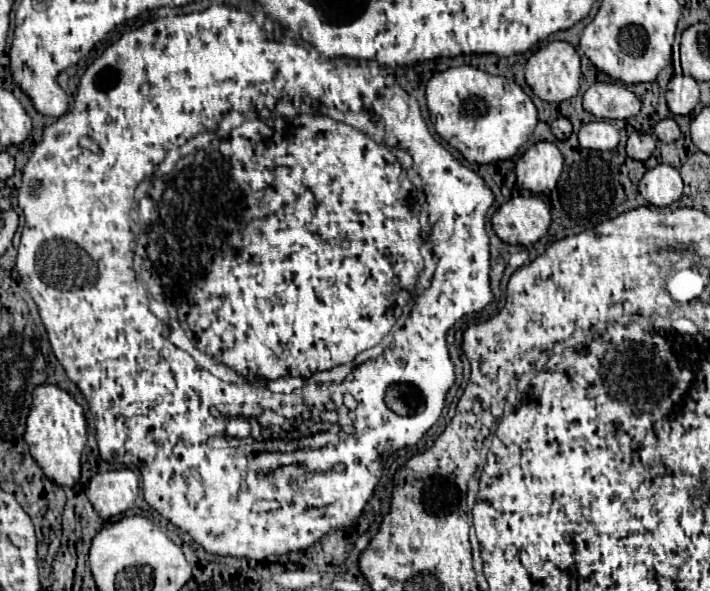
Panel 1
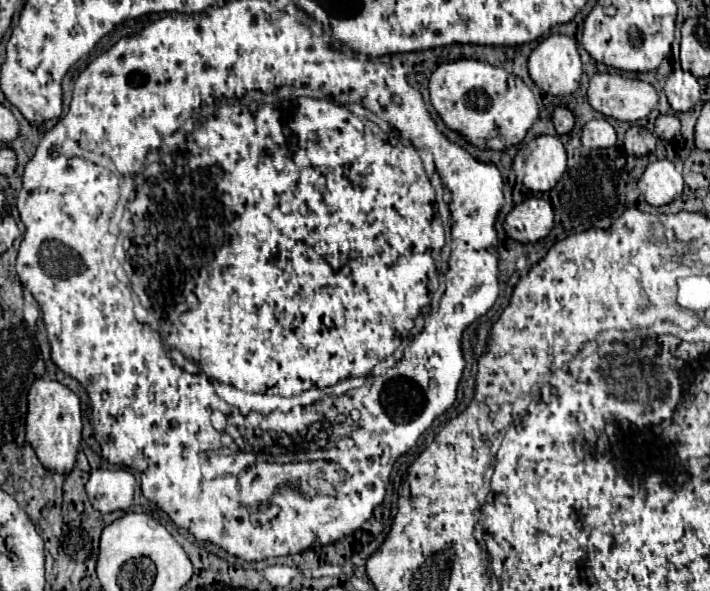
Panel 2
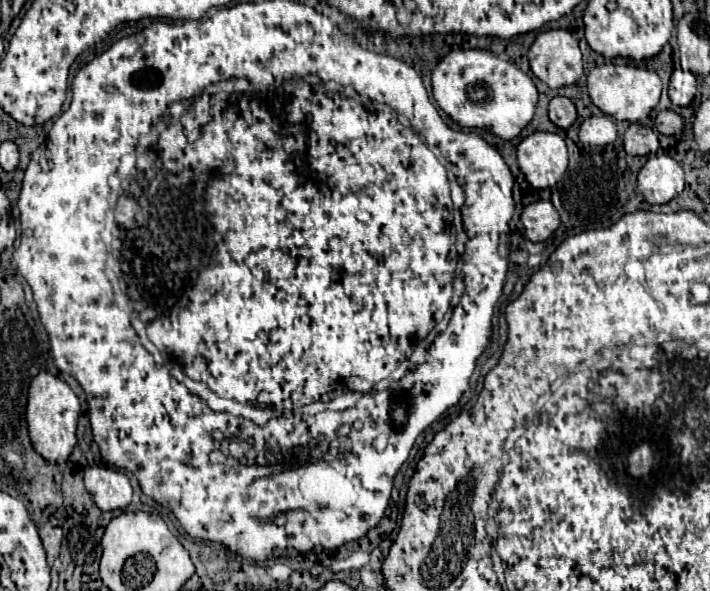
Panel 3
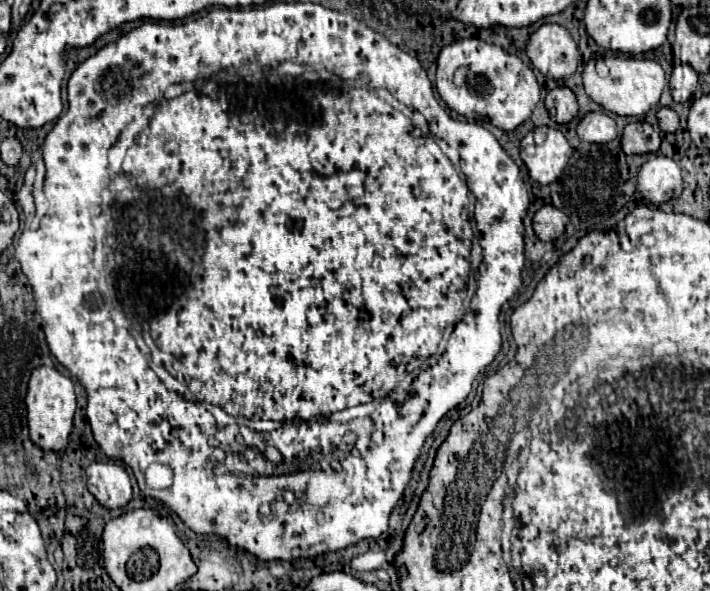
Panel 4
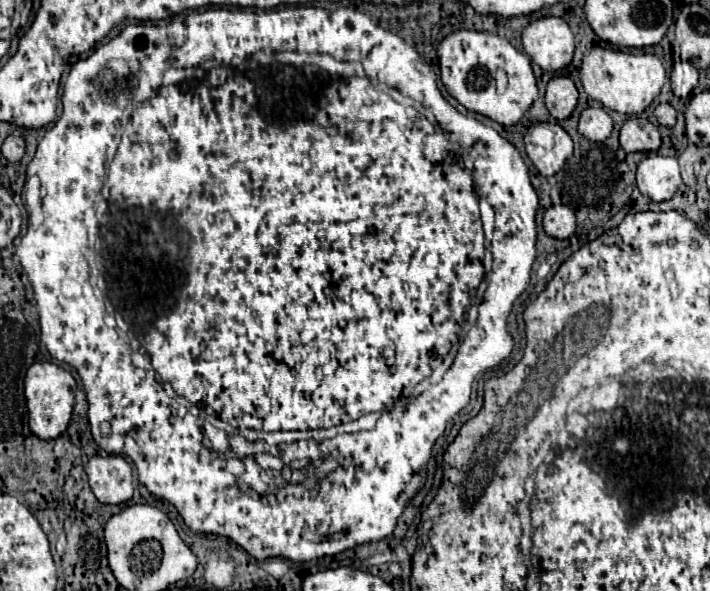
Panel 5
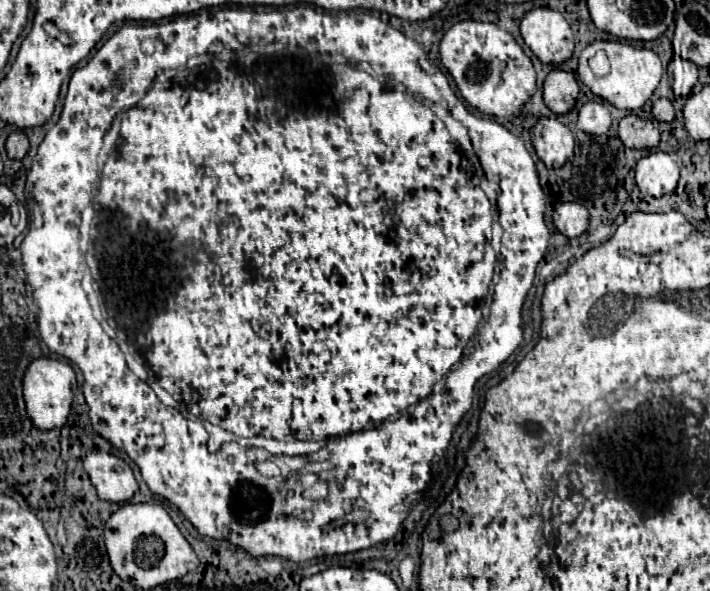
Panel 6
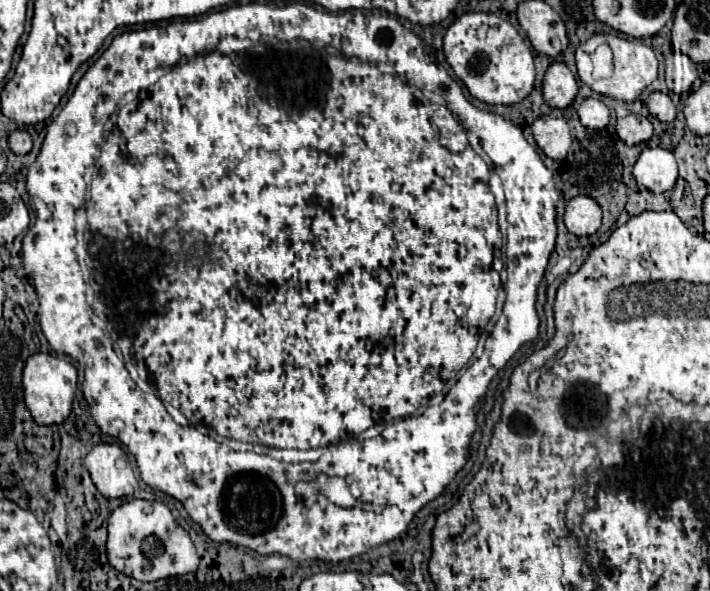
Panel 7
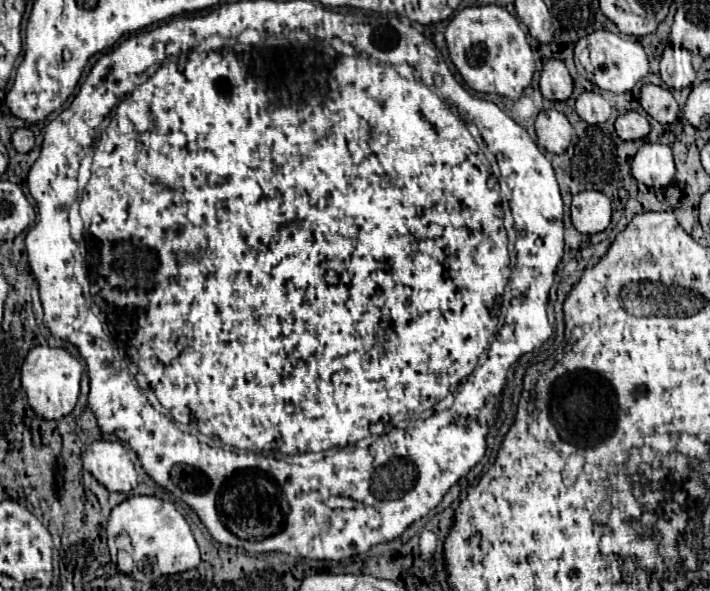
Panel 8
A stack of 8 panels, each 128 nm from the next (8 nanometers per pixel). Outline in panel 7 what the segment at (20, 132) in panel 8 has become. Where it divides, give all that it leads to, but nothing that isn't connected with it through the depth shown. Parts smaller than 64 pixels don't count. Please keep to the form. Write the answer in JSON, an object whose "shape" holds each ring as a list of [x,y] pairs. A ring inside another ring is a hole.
{"shape":[[[16,130],[8,136],[8,146],[14,154],[22,156],[22,154],[28,154],[32,150],[32,138],[26,130]]]}

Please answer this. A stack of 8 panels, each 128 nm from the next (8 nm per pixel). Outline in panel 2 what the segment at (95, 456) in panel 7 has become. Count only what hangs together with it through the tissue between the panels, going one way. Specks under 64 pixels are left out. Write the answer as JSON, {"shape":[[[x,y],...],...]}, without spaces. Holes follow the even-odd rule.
{"shape":[[[94,470],[86,484],[92,506],[102,512],[126,510],[132,504],[136,478],[128,470]]]}

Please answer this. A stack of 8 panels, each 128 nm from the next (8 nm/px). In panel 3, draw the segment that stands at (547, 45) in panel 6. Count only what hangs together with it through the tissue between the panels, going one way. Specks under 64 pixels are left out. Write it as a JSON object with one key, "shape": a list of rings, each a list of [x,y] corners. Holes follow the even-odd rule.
{"shape":[[[566,30],[540,32],[528,52],[530,68],[550,88],[576,84],[582,76],[582,52],[576,38]]]}

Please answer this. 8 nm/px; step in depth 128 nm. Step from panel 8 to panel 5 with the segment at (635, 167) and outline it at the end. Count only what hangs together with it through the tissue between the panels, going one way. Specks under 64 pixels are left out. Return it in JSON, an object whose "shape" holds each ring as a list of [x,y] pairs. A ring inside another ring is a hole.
{"shape":[[[649,152],[648,156],[638,164],[636,182],[640,192],[648,196],[652,202],[670,200],[682,184],[678,160]]]}

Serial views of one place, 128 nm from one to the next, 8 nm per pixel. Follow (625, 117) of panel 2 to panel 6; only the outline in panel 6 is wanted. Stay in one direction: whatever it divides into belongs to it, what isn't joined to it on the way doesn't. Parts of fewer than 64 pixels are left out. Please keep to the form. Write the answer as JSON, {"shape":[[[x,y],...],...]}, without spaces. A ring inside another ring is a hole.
{"shape":[[[592,42],[582,50],[582,58],[590,60],[598,50],[604,50],[610,62],[610,72],[606,76],[594,76],[588,64],[578,64],[578,76],[580,80],[592,90],[592,94],[600,96],[602,100],[610,102],[616,108],[622,110],[638,110],[646,104],[646,100],[652,96],[652,92],[658,88],[660,78],[662,78],[662,62],[660,58],[642,46],[630,44],[630,42]]]}

